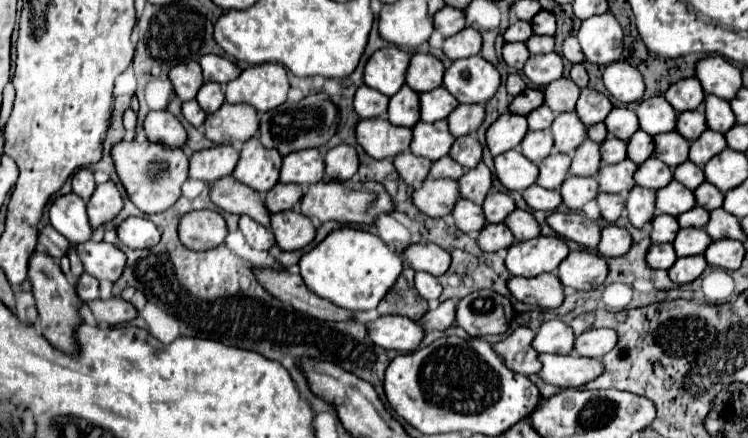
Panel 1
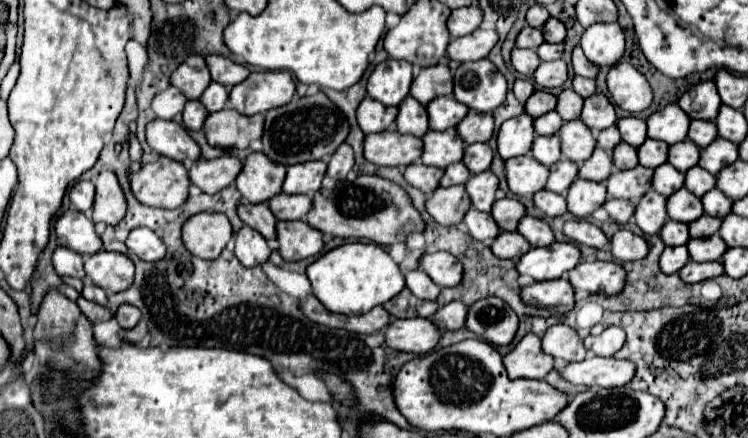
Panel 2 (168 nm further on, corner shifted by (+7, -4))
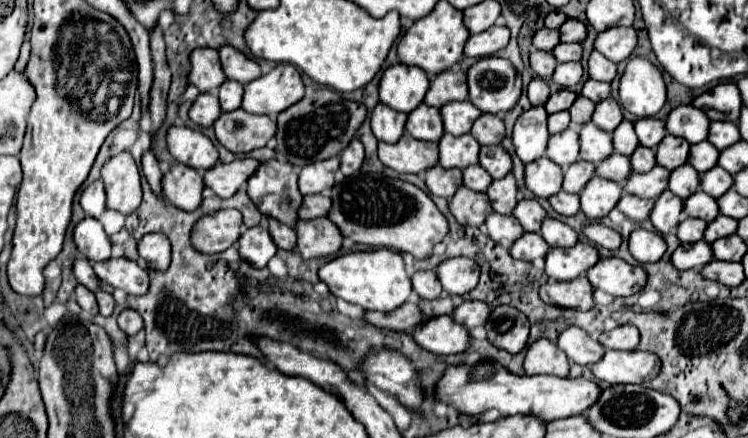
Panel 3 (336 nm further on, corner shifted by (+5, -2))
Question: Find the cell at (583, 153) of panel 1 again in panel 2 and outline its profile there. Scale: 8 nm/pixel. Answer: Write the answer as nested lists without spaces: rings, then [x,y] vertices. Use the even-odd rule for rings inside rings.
[[[597,147],[593,155],[579,165],[579,177],[589,181],[605,181],[611,175],[611,155]]]

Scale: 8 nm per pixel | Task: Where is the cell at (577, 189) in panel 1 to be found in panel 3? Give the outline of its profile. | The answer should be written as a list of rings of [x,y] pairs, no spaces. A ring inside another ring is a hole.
[[[593,177],[583,193],[581,193],[581,211],[591,219],[599,221],[605,217],[619,201],[621,197],[621,187],[615,181],[607,181],[603,177]]]

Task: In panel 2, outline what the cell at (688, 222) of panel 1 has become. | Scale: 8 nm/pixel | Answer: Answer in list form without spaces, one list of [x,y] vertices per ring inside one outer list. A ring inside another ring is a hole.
[[[701,215],[699,219],[689,223],[689,235],[691,237],[709,237],[717,233],[717,227],[721,225],[721,219],[711,217],[711,215]]]

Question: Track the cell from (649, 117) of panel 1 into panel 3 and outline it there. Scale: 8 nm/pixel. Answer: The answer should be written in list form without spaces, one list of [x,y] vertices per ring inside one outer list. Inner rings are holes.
[[[681,105],[669,113],[667,131],[671,135],[687,139],[693,145],[707,139],[709,123],[711,123],[709,117],[701,109],[693,105]]]

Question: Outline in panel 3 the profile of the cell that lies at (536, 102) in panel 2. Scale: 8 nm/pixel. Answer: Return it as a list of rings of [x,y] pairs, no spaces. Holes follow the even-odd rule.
[[[561,87],[561,89],[557,89],[557,91],[551,93],[545,109],[547,109],[549,115],[551,115],[551,113],[557,113],[557,111],[565,111],[565,109],[569,109],[569,107],[575,103],[577,97],[579,97],[579,95],[577,95],[575,91],[569,91],[569,89],[563,89],[563,87]]]

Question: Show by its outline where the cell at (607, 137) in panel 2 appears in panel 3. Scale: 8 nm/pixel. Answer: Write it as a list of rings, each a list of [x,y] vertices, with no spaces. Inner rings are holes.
[[[623,121],[615,131],[613,131],[613,147],[615,151],[619,151],[621,155],[631,157],[631,153],[635,151],[635,147],[639,145],[639,139],[635,135],[633,129],[633,121]]]

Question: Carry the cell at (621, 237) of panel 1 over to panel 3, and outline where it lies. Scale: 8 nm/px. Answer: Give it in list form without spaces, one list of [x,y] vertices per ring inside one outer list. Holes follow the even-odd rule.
[[[637,229],[629,237],[629,251],[639,263],[655,263],[665,255],[667,243],[655,231]]]

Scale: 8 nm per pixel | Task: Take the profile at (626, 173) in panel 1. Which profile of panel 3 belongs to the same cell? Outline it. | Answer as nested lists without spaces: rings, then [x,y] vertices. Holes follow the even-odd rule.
[[[655,165],[649,173],[631,173],[625,189],[643,199],[657,199],[667,189],[669,175],[671,173],[667,169]]]

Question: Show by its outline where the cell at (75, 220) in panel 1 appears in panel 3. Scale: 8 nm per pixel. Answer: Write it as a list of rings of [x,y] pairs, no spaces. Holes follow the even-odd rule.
[[[85,217],[73,233],[75,245],[81,255],[85,255],[89,261],[107,261],[111,259],[111,241],[107,233],[103,231],[101,223],[93,217]]]

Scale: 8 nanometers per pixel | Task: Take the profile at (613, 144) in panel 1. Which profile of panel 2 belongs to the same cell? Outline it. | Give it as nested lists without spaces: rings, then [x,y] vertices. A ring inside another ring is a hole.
[[[621,141],[613,149],[613,167],[615,169],[631,169],[633,165],[637,167],[637,149],[629,147],[627,143]]]

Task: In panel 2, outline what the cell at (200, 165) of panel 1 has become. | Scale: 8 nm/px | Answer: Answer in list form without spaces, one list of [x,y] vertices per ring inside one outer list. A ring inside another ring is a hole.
[[[223,155],[217,159],[199,159],[193,163],[189,171],[189,179],[193,185],[197,185],[205,193],[217,193],[229,183],[235,181],[235,177],[241,171],[241,159]]]

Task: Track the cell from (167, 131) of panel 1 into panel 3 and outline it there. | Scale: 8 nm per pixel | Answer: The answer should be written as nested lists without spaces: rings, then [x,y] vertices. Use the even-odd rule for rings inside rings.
[[[171,127],[167,133],[167,145],[171,155],[193,169],[211,169],[219,163],[219,153],[213,141],[201,131],[193,131],[189,127]]]

